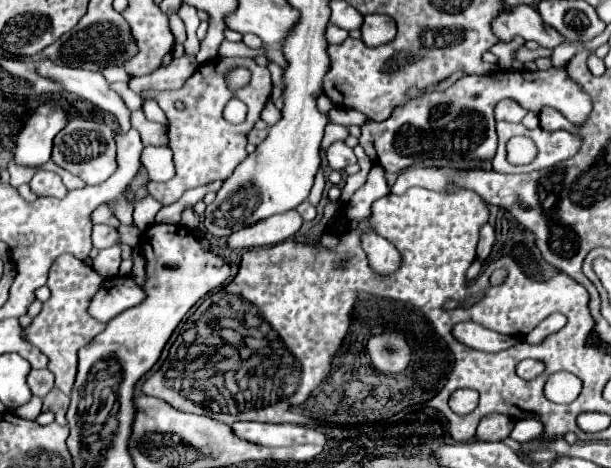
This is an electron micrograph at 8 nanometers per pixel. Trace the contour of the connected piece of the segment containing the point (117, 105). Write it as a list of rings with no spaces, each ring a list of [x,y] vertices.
[[[40,60],[36,66],[38,66],[38,72],[54,78],[56,82],[62,82],[66,92],[72,92],[72,94],[96,104],[98,108],[114,114],[116,120],[120,122],[122,132],[126,132],[130,128],[130,110],[124,104],[124,100],[120,98],[120,94],[110,88],[110,84],[102,76],[102,72],[54,66],[54,62],[46,62],[46,60]]]

